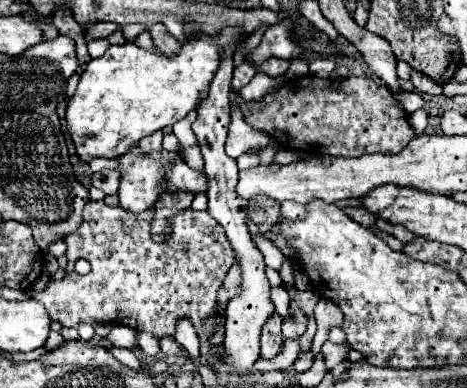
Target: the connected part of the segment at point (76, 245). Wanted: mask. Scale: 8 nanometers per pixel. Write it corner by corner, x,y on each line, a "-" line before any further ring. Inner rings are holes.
88,202
84,208
82,226
64,238
68,246
66,256
70,274
64,280
51,279
48,286
42,292
34,292
32,298
44,304
52,320
68,328
74,328
80,322
124,324
134,330
150,332
156,338
164,338
174,336
178,318
188,318
196,328
212,324
218,288
222,286
226,272
234,264
234,250
226,238
224,228
208,212
184,210
172,220
172,238
164,244
156,244
150,240
150,220
152,208
144,214
128,214
126,210
120,210
120,206
112,208
104,202
-
78,258
88,260
92,266
92,270
84,276
74,272
74,264

